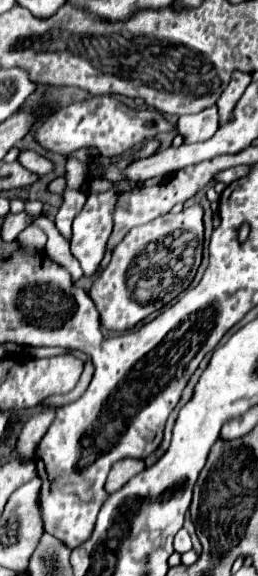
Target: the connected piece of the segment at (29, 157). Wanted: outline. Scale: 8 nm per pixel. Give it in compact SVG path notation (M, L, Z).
M23 149L21 155L19 155L19 161L21 165L25 165L29 171L37 173L37 175L47 175L55 169L55 163L49 161L47 157L35 153L35 151L29 151L29 149Z

